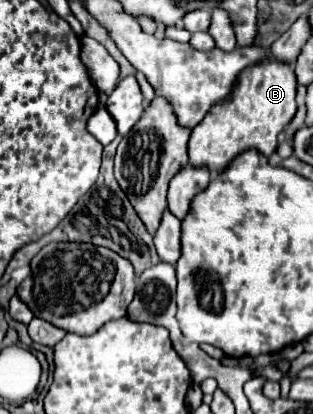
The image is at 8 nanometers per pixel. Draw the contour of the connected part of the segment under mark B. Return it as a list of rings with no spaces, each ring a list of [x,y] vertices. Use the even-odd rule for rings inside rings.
[[[272,55],[242,69],[230,95],[224,101],[214,103],[214,109],[210,109],[192,129],[188,143],[190,163],[204,163],[210,171],[222,171],[244,149],[254,147],[264,155],[270,155],[276,149],[278,133],[296,113],[296,85],[294,67],[288,63],[278,63]]]

